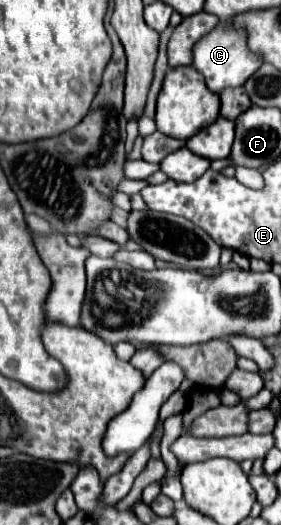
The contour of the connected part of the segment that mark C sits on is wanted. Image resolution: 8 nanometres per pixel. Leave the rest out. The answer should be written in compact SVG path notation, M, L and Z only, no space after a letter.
M223 24L215 28L213 34L207 34L193 46L193 68L205 78L205 84L211 92L219 94L223 88L237 88L243 86L245 80L259 70L263 62L247 50L247 44L243 42L243 34L235 34L235 30L223 30Z

